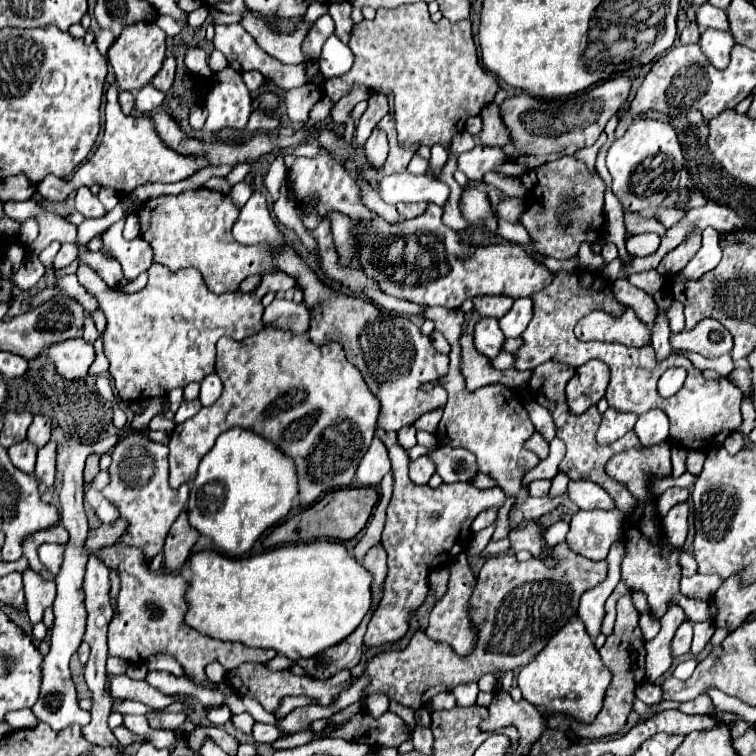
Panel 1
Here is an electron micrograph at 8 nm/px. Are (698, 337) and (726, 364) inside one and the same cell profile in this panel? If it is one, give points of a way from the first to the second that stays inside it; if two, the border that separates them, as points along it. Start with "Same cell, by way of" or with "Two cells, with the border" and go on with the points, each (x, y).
Two cells, with the border (674, 349), (685, 350), (687, 352), (695, 352), (697, 354), (701, 354), (701, 356), (704, 356), (708, 359), (713, 359), (719, 356), (730, 354)

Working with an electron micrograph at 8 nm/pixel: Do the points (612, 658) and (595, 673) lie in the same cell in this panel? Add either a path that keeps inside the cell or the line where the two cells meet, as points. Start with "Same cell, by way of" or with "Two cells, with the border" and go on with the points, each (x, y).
Two cells, with the border (569, 719), (591, 723), (603, 707), (605, 692), (611, 683), (612, 676), (610, 670), (603, 664), (599, 651)

